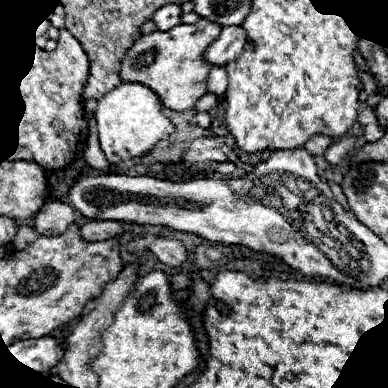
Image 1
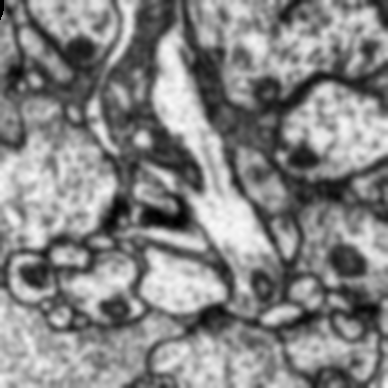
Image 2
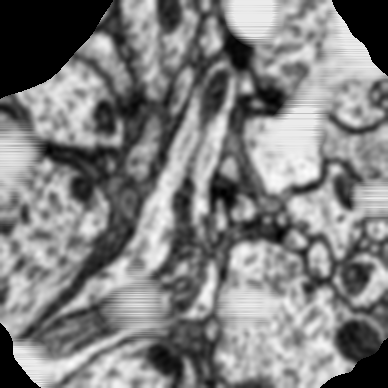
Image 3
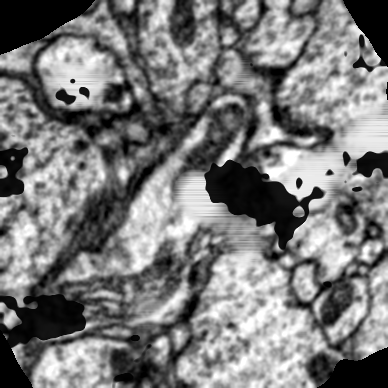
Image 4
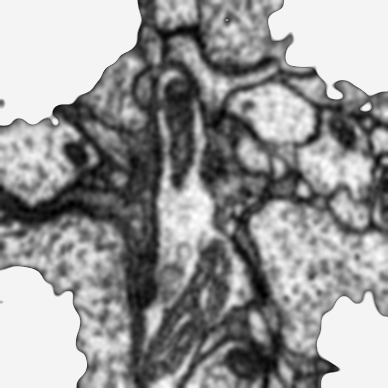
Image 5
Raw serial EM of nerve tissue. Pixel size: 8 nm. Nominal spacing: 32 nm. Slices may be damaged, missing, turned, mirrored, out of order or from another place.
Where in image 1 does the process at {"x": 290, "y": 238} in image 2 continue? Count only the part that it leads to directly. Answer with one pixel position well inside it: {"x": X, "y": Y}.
{"x": 95, "y": 231}

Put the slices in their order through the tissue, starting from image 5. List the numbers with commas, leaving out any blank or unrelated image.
5, 4, 1, 3, 2

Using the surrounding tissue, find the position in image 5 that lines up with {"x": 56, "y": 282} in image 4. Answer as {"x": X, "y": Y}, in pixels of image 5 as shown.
{"x": 142, "y": 350}

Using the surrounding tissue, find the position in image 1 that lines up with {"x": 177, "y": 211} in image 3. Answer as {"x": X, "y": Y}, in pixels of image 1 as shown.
{"x": 211, "y": 207}

